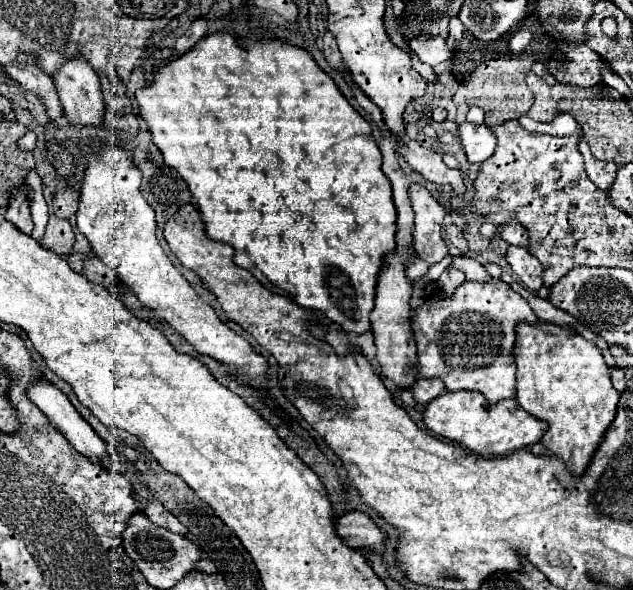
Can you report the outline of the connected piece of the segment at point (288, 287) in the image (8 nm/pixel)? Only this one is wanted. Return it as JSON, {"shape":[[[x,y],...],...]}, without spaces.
{"shape":[[[218,30],[210,36],[204,36],[194,48],[186,54],[170,60],[162,60],[154,66],[154,80],[136,90],[136,102],[140,106],[140,116],[148,124],[152,134],[152,142],[164,156],[164,164],[172,166],[186,180],[192,196],[196,198],[196,206],[202,214],[206,236],[216,242],[226,242],[234,246],[234,262],[240,268],[250,270],[262,286],[270,288],[276,294],[292,298],[296,304],[304,308],[318,310],[326,320],[338,324],[344,332],[366,332],[370,330],[368,314],[374,308],[374,286],[378,268],[382,266],[382,256],[396,248],[394,232],[396,232],[396,208],[392,202],[392,186],[386,174],[382,172],[382,154],[374,142],[370,124],[350,106],[350,102],[342,96],[334,80],[314,62],[310,52],[304,48],[292,46],[278,38],[256,40],[252,46],[244,48],[238,44],[238,34],[230,30]]]}

